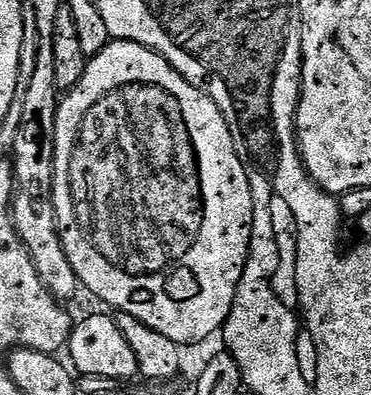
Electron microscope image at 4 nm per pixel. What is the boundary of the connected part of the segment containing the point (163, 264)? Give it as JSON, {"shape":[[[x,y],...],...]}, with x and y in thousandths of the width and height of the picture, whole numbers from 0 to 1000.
{"shape":[[[302,101],[261,142],[235,154],[226,192],[216,192],[216,213],[205,213],[205,223],[175,230],[173,246],[156,261],[156,291],[151,294],[151,415],[146,418],[146,514],[151,516],[156,585],[167,600],[173,638],[183,638],[183,658],[205,689],[213,716],[229,732],[235,724],[270,762],[307,775],[305,782],[310,787],[332,785],[345,790],[345,800],[367,800],[367,810],[388,810],[388,820],[399,820],[399,830],[420,830],[420,841],[442,841],[442,851],[453,851],[453,861],[474,868],[534,866],[569,848],[571,841],[596,835],[609,823],[609,805],[625,790],[631,752],[642,737],[642,722],[674,646],[674,600],[679,597],[679,567],[685,565],[679,476],[674,473],[668,446],[658,435],[658,415],[647,415],[642,403],[642,387],[625,354],[625,334],[615,324],[593,273],[550,233],[539,233],[526,218],[507,213],[507,203],[496,203],[496,192],[485,192],[485,182],[474,182],[474,172],[464,172],[464,162],[453,152],[442,152],[442,142],[431,142],[415,127],[404,127],[394,116],[380,116],[364,106]]]}

